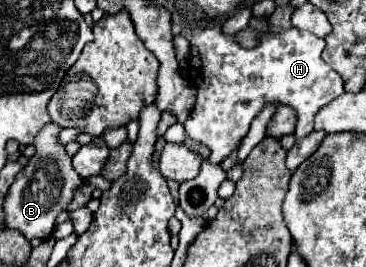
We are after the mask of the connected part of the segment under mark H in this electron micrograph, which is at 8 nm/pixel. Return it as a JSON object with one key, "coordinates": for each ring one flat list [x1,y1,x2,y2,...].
{"coordinates":[[253,18,249,24,259,32,259,44,253,50,245,50,233,36,225,36,219,24,191,40,191,80,197,88,197,102,185,122,185,132,189,138,209,146,213,164,223,162,245,138,251,120,265,102,295,108,295,136,303,138,313,130,317,110,343,92,341,76,321,60,325,40,295,28,279,36,267,36,267,20,263,18]]}

